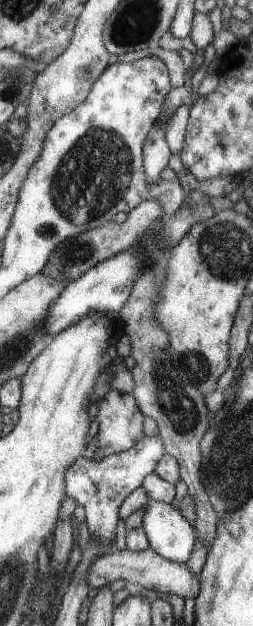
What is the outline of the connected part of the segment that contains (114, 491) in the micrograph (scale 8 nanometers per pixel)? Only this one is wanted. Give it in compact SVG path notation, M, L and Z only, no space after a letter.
M159 435L144 436L134 446L122 452L105 456L98 461L94 458L79 458L68 468L65 473L65 494L84 508L89 538L101 547L100 555L109 555L115 550L114 529L119 519L117 512L120 503L132 490L141 486L144 476L153 472L158 459L164 453Z

